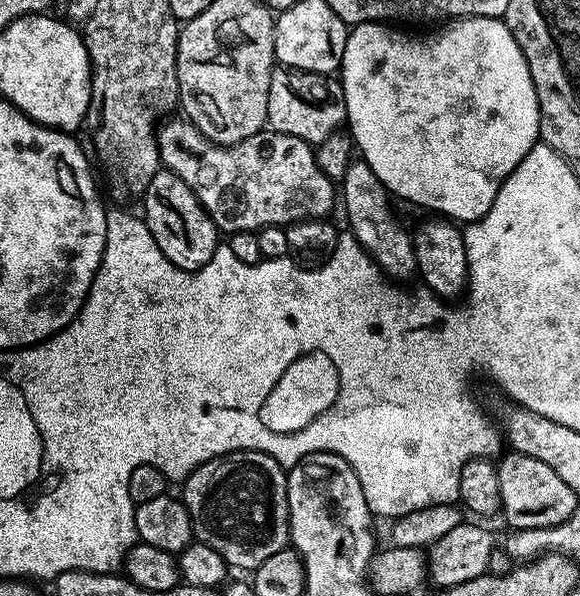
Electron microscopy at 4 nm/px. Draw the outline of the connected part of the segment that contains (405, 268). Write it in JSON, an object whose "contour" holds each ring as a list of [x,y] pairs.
{"contour":[[[362,159],[352,160],[345,171],[341,182],[341,209],[347,212],[349,232],[361,243],[361,247],[372,261],[388,278],[399,283],[407,283],[410,277],[416,276],[415,268],[415,242],[410,232],[399,226],[397,218],[391,214],[389,194],[381,179],[373,175],[373,171]]]}

